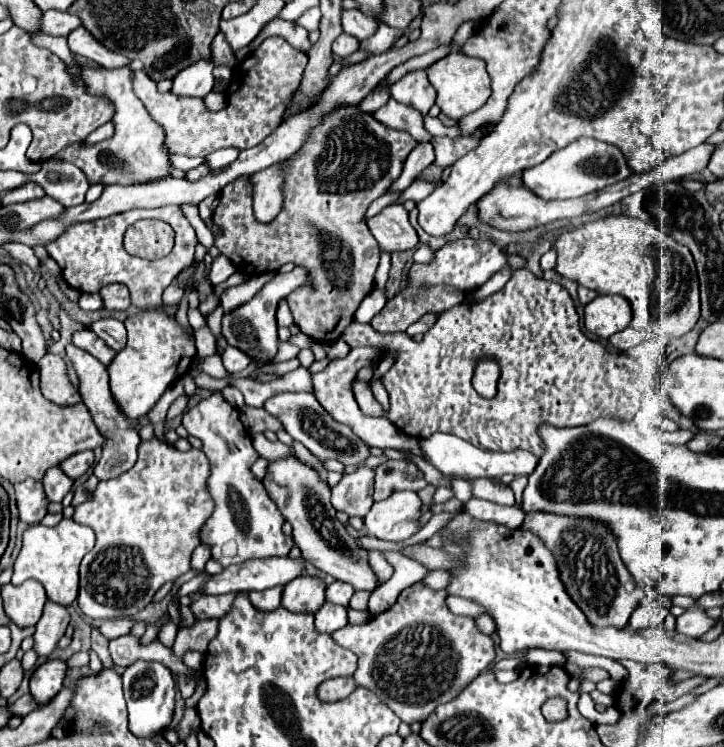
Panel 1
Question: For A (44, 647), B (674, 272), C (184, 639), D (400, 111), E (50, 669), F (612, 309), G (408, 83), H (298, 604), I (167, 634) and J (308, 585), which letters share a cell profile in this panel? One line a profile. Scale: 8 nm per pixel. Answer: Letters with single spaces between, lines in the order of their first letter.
A
B
C
D
E
F
G
H J
I

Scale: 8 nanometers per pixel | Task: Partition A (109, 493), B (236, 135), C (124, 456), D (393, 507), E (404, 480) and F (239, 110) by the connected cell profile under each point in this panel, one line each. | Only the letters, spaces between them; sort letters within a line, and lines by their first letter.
A
B F
C
D
E

